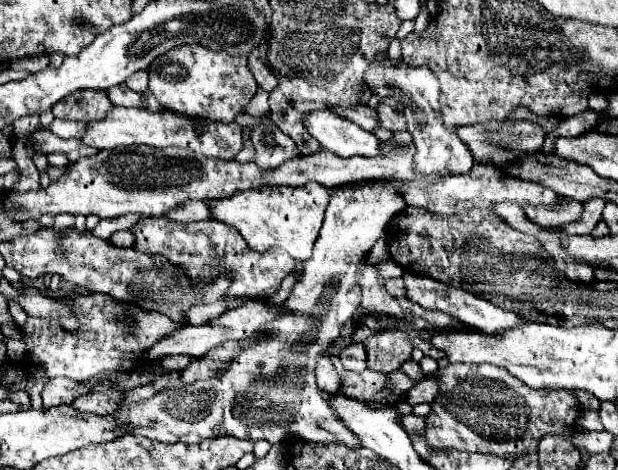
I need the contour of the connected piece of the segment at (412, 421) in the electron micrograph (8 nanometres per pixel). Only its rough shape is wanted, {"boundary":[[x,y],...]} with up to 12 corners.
{"boundary":[[409,414],[401,420],[407,432],[424,435],[425,420]]}

